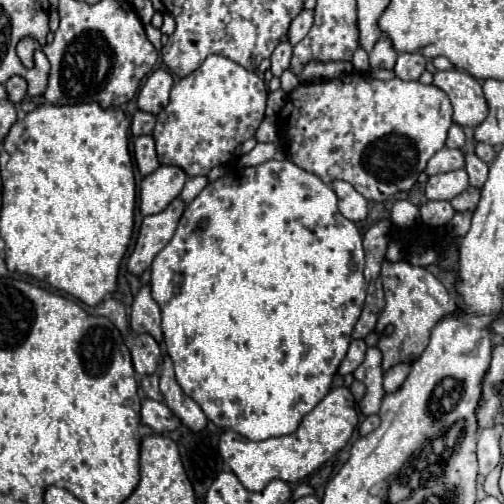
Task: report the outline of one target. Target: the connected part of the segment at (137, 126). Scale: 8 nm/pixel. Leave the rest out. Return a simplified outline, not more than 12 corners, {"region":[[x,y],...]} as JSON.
{"region":[[137,110],[133,116],[133,136],[153,134],[155,116]]}

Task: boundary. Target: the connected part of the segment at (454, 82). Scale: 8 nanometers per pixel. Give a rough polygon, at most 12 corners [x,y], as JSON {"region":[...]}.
{"region":[[435,72],[453,106],[453,122],[475,128],[487,116],[477,78],[467,72]]}

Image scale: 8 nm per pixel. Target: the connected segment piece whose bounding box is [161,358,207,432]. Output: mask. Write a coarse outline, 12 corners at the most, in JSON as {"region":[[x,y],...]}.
{"region":[[169,358],[161,370],[161,392],[173,414],[193,432],[207,416],[177,384]]}

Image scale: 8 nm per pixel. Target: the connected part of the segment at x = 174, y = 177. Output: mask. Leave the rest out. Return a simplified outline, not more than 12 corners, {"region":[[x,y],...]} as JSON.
{"region":[[159,166],[141,182],[139,210],[159,214],[185,186],[185,172]]}

